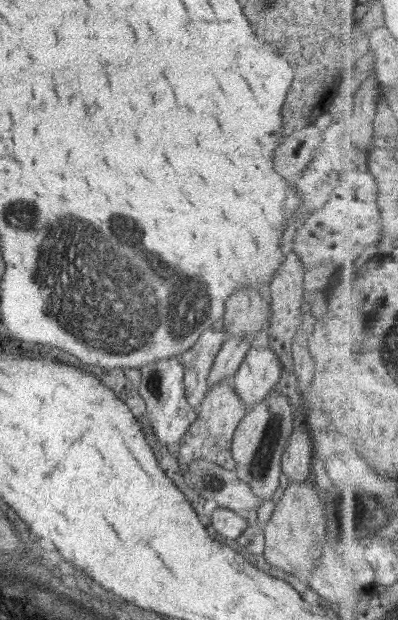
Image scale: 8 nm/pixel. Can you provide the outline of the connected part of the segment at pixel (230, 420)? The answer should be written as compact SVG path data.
M231 378L218 381L208 388L206 396L200 404L201 410L192 425L193 429L198 431L192 441L195 445L193 461L204 459L204 461L215 463L225 469L235 470L237 457L233 457L232 437L248 409L244 401L237 395Z

